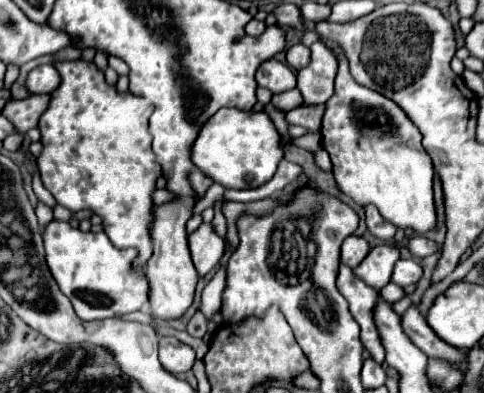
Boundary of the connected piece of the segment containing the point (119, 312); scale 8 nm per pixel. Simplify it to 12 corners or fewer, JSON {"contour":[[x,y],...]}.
{"contour":[[68,222],[42,232],[46,264],[82,320],[148,302],[136,250]]}

